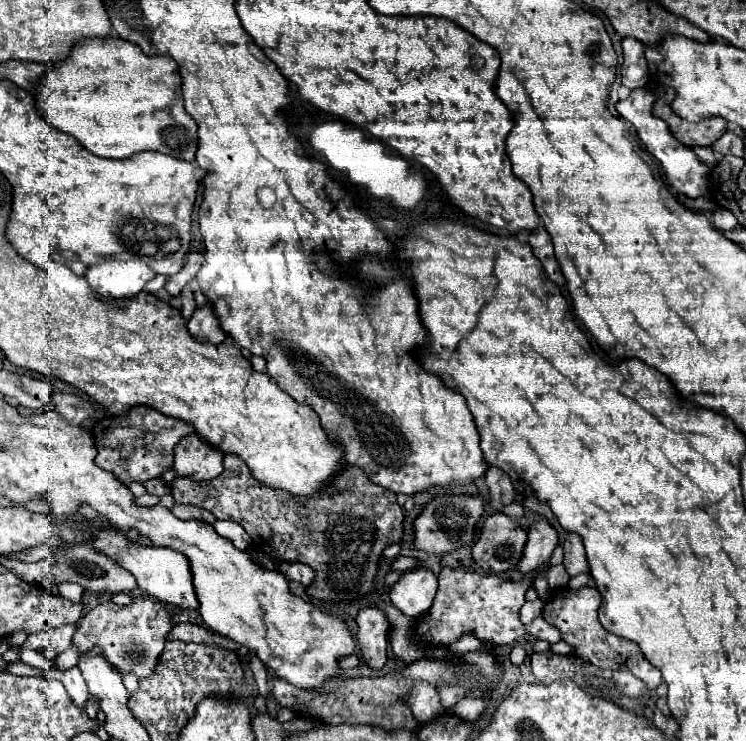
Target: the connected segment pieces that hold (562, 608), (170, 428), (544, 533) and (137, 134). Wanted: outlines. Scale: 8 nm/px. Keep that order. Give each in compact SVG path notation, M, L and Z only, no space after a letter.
M583 586L579 590L571 590L571 588L561 588L553 594L553 598L545 604L543 608L543 618L555 626L561 632L561 638L571 644L575 648L575 654L599 668L611 668L615 670L615 666L627 664L627 668L641 678L649 690L655 690L661 684L661 674L659 670L647 660L643 658L639 646L635 646L633 642L627 642L615 634L607 634L607 630L601 626L601 622L597 620L597 612L601 606L601 594L595 590L595 586Z
M135 406L125 416L107 416L93 426L91 434L97 446L95 464L111 472L125 486L131 482L147 482L173 466L173 450L177 442L191 432L193 428L183 420L169 418L149 406Z
M547 520L533 522L529 526L529 538L527 538L525 552L517 568L523 574L529 574L541 568L543 564L549 564L549 558L557 544L559 544L559 534L551 522Z
M93 38L75 46L71 56L49 70L39 86L37 108L61 132L71 134L91 154L107 160L127 160L137 152L161 152L195 162L197 124L183 108L181 74L173 58L145 56L139 46L121 38Z

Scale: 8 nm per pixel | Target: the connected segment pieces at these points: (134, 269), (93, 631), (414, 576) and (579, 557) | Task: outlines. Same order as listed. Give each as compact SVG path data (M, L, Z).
M139 260L129 262L103 262L97 266L91 266L85 274L89 286L95 294L101 298L133 298L139 294L145 284L155 278L155 272Z
M141 596L127 606L117 606L113 602L103 602L89 610L79 622L73 634L73 646L79 656L89 654L99 646L101 656L113 664L121 674L135 674L137 678L147 678L153 674L157 660L163 652L169 630L175 626L167 606L155 602L153 598Z
M415 568L401 574L391 586L391 602L409 618L423 616L435 598L437 576L431 568Z
M567 534L565 542L563 542L563 550L565 550L563 564L569 572L569 576L589 572L587 554L585 554L585 548L583 548L583 540L579 540L579 534Z

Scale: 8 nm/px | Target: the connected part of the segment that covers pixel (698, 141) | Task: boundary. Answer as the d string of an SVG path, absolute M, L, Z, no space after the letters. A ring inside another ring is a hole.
M707 118L697 124L683 122L681 126L673 126L673 134L685 144L685 146L703 146L709 148L717 142L717 138L723 136L727 130L727 122L723 118ZM683 132L683 134L681 134Z

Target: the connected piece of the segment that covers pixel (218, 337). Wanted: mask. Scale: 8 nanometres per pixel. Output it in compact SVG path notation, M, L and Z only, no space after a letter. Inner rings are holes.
M211 304L197 308L187 326L191 330L191 336L199 338L201 342L219 342L221 344L227 338L227 334L219 326L219 318L215 318L215 312L211 310Z

